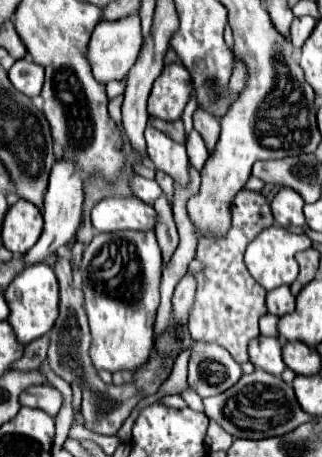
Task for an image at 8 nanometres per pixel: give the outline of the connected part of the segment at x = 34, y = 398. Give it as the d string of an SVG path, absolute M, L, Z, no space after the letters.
M49 384L47 386L31 386L21 394L21 404L45 410L49 416L57 416L59 408L63 404L63 396L57 388L53 388Z

